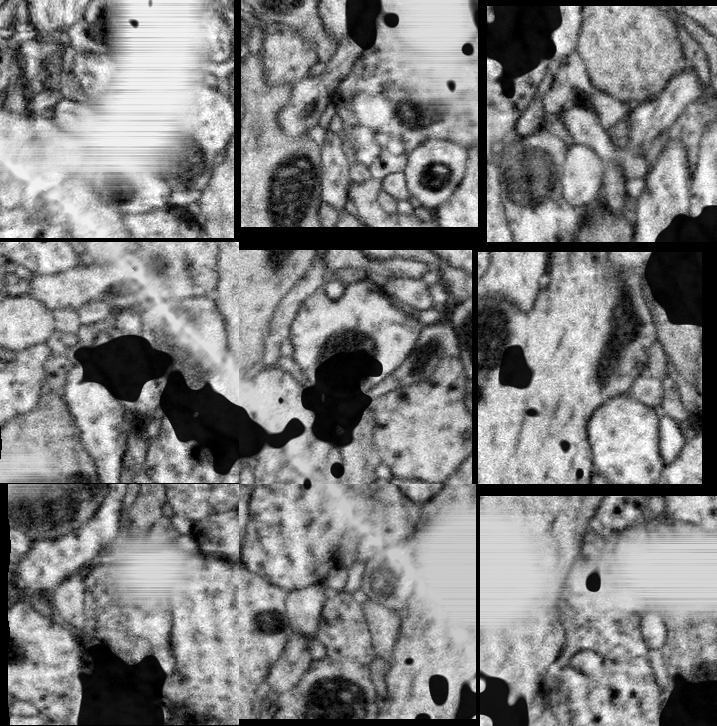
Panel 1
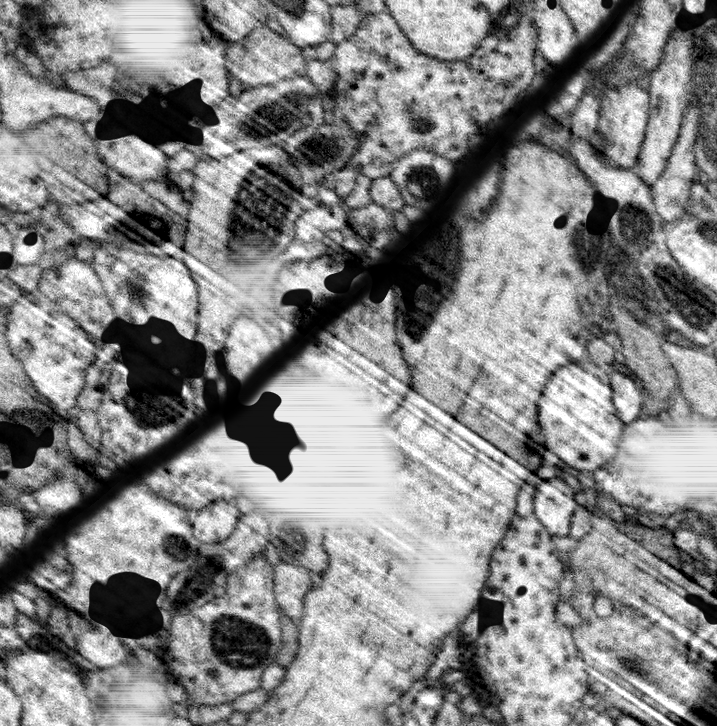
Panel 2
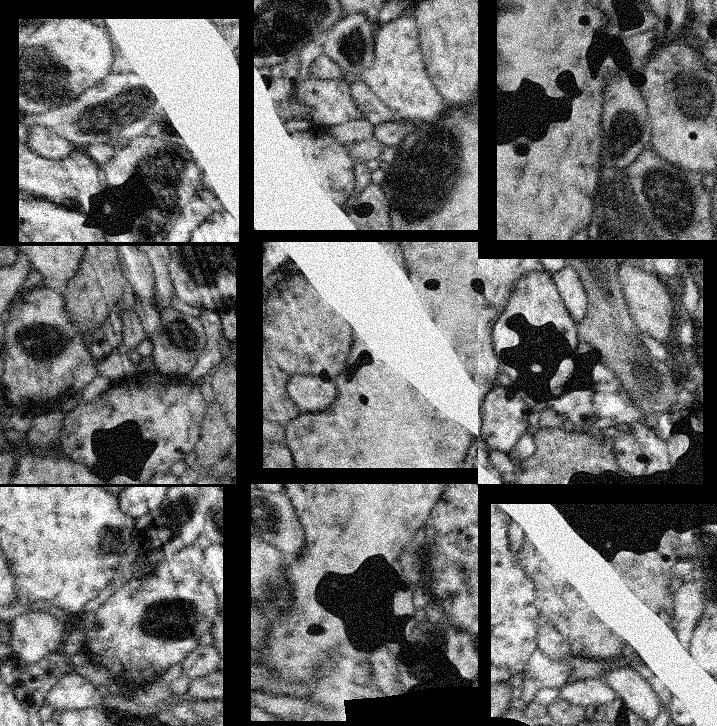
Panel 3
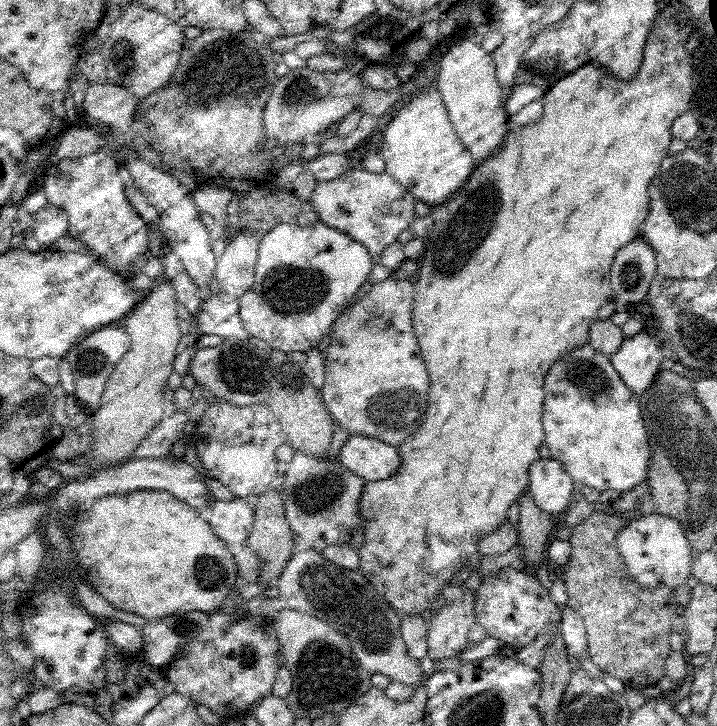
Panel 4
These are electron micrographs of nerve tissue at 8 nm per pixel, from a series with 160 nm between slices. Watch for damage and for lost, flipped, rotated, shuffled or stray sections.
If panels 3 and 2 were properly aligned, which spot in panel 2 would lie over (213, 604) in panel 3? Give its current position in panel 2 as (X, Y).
(285, 636)

